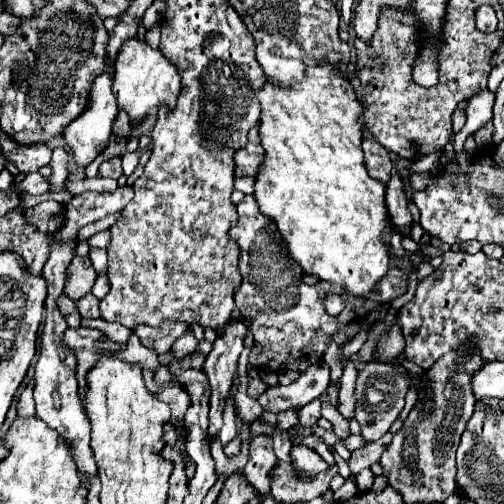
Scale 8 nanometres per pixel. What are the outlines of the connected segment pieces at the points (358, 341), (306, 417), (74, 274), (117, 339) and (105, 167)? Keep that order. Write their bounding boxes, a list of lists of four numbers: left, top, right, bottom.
[[343,330,369,356],[300,399,321,428],[64,257,96,301],[81,319,133,346],[98,157,122,179]]

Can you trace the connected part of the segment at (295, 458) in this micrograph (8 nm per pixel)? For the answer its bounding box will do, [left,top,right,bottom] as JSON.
[290,443,328,477]

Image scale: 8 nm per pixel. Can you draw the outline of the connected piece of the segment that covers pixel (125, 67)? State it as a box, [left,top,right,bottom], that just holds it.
[112,39,180,119]

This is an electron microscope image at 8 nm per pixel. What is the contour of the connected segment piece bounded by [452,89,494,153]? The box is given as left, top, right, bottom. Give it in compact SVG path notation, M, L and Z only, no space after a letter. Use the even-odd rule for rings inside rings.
M490 89L480 91L480 93L476 93L476 97L470 99L470 105L466 109L468 121L462 127L462 131L456 133L454 139L452 139L456 153L462 153L464 151L466 137L470 137L474 131L482 129L492 119L492 107L494 107L494 93Z

